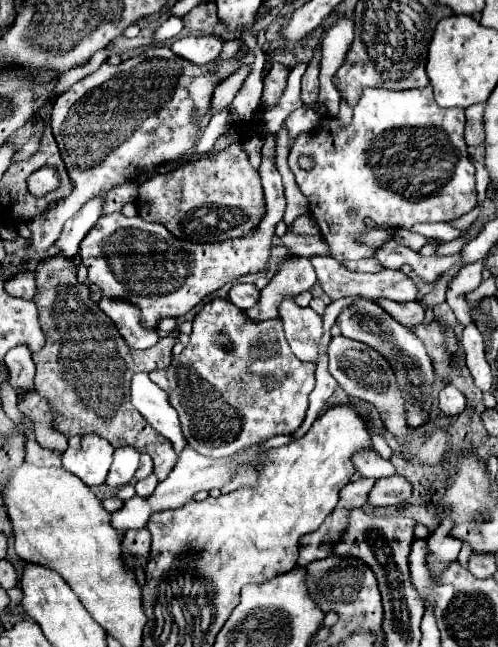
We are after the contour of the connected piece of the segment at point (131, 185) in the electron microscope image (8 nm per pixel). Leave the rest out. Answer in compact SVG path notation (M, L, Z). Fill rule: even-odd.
M123 182L123 184L107 190L105 204L103 204L103 214L119 212L123 208L123 204L135 202L137 200L137 190L139 190L137 182Z

